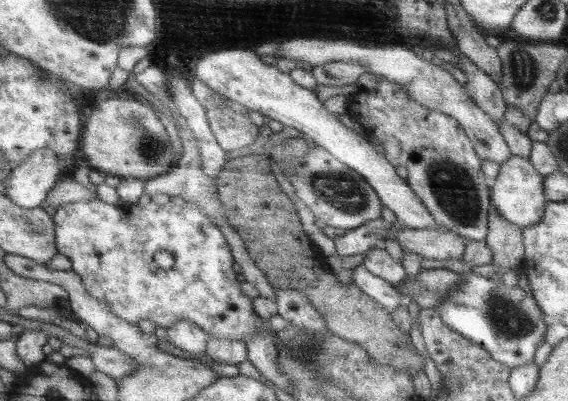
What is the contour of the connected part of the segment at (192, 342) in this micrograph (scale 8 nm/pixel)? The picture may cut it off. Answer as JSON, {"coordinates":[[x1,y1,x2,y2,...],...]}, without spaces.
{"coordinates":[[188,320,178,322,174,328,169,328,167,334,167,340,171,344,194,356,207,354,212,339,212,335]]}

